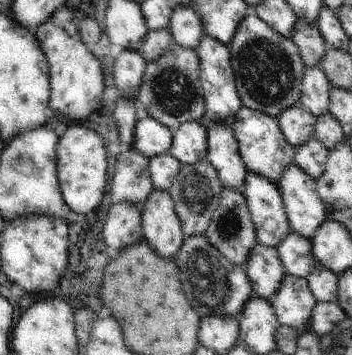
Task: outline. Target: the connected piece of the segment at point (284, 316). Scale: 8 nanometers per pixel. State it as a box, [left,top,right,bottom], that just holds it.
[270,273,318,331]

